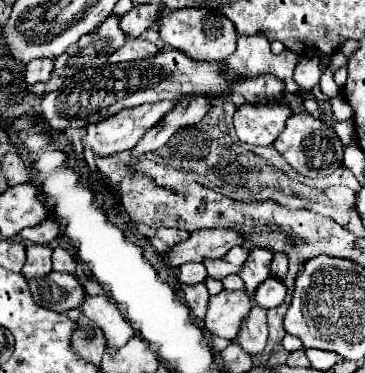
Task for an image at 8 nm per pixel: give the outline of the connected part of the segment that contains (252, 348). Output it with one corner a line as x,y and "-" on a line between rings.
254,305
254,309
250,311
250,317
246,317
244,325
242,325
242,333
238,335
238,345
250,353
250,355
258,355
264,351
266,347
266,339
268,339
268,325
266,325
266,311
258,305

